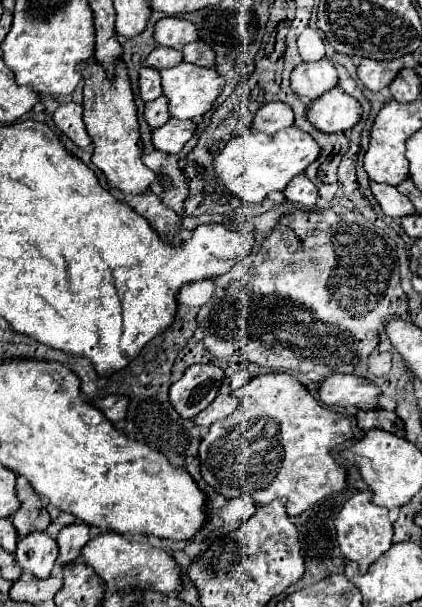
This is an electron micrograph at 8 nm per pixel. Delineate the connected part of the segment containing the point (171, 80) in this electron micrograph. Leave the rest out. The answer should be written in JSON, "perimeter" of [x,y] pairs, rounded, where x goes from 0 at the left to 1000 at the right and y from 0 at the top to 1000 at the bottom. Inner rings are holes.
{"perimeter":[[[429,102],[410,112],[391,112],[382,115],[382,138],[386,138],[386,155],[400,165],[400,185],[410,194],[429,194],[429,198],[457,198],[457,194],[476,194],[514,165],[514,158],[524,155],[533,132],[528,125],[519,125],[509,119],[509,112],[481,112],[481,109],[462,109],[453,102]]]}

